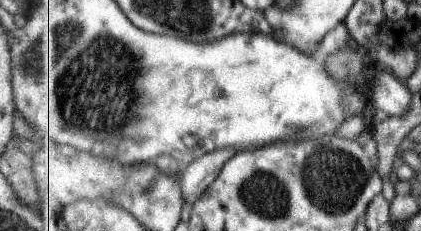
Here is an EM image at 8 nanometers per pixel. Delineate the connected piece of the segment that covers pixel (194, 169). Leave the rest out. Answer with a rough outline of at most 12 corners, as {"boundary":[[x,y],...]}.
{"boundary":[[217,150],[182,167],[181,193],[196,204],[237,153]]}

